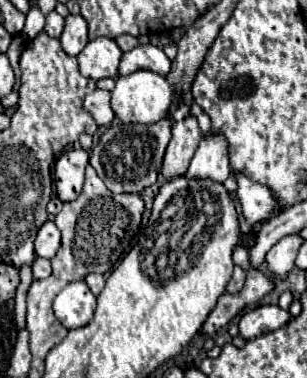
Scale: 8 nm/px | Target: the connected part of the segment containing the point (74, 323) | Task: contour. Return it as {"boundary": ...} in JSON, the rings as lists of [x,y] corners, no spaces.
{"boundary":[[[77,280],[65,286],[53,302],[53,312],[65,328],[85,326],[87,322],[91,322],[95,308],[97,300],[85,280]]]}

